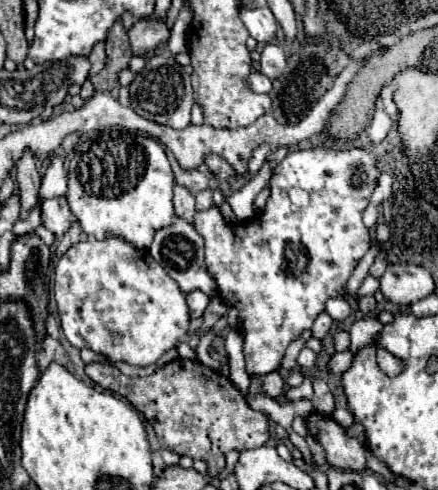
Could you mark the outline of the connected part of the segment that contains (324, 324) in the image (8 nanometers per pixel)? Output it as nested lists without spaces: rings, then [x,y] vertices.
[[[327,312],[319,314],[319,318],[317,318],[317,320],[315,320],[315,324],[311,326],[311,330],[313,330],[313,336],[321,340],[321,338],[323,338],[323,336],[329,332],[329,328],[331,328],[331,322],[333,322],[333,320],[331,320],[331,316],[329,316]]]

